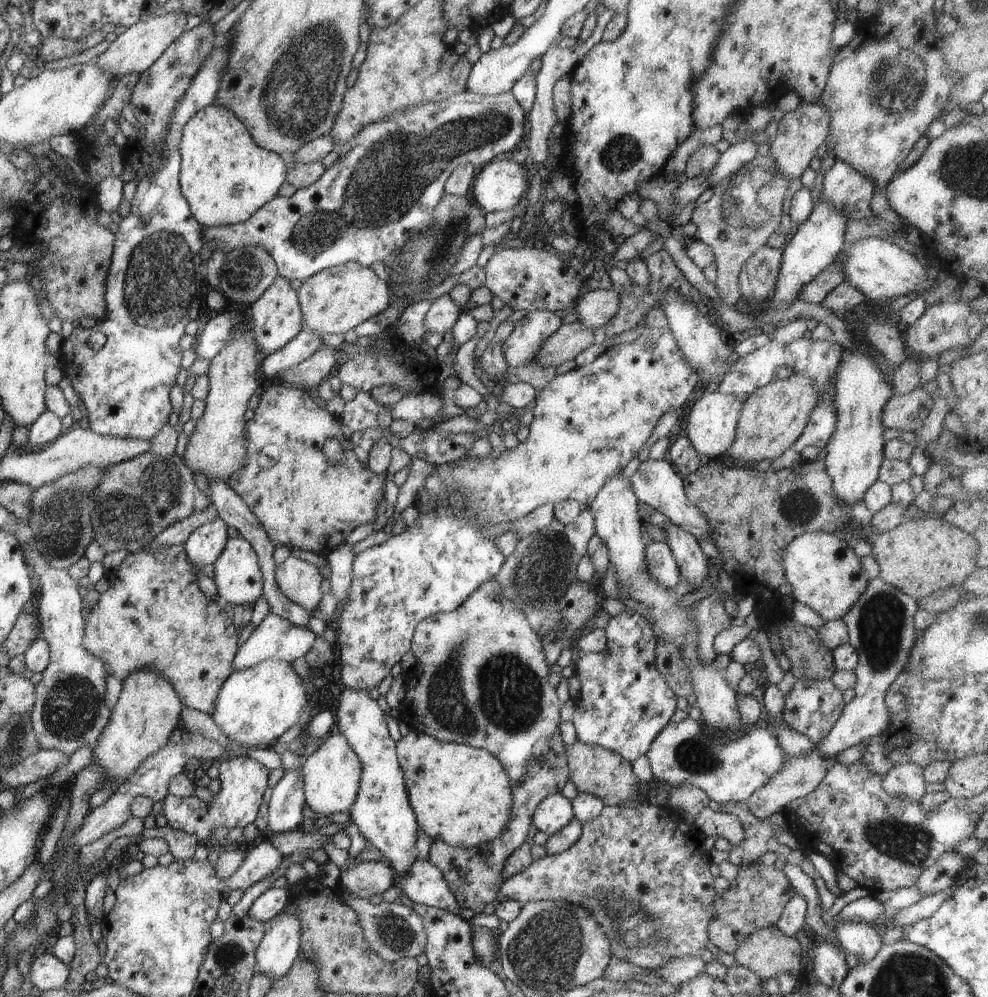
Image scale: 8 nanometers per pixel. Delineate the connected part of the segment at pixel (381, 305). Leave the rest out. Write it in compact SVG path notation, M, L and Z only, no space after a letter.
M352 261L346 264L318 271L302 283L297 290L299 305L303 314L304 330L318 332L319 335L345 333L356 328L361 322L380 314L391 305L391 290L387 280L379 278L369 267L362 266Z

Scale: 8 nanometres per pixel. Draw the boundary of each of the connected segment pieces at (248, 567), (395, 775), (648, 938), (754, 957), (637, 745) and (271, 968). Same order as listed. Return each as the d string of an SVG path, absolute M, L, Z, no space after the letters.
M230 537L213 566L213 579L222 602L254 606L263 594L261 568L252 545L245 538Z
M348 686L341 690L332 707L335 729L345 736L350 748L362 763L360 788L354 804L349 808L351 821L359 828L365 840L380 850L390 862L396 875L408 872L412 863L418 860L416 833L419 824L409 803L402 767L400 766L396 743L388 733L385 712L368 691Z
M650 803L606 805L600 816L597 816L594 820L584 821L582 828L580 838L568 850L557 855L546 854L540 860L530 863L528 868L525 868L522 872L504 880L499 890L500 896L498 896L498 899L510 899L523 905L530 901L566 899L571 903L586 907L607 934L613 956L616 955L618 958L631 962L647 971L655 971L671 958L700 956L702 950L710 944L708 925L711 923L712 907L718 895L714 889L715 878L710 873L710 853L703 849L705 834L695 825L688 824L684 819L684 815L680 814L673 806L659 807Z
M777 927L755 930L733 952L738 965L749 968L762 981L787 972L796 979L802 970L802 948L796 937L787 937Z
M625 608L609 620L605 635L605 651L575 652L572 668L581 685L571 721L578 741L607 748L632 763L648 752L652 741L671 721L677 696L656 668L658 638L646 617Z
M282 911L268 922L255 952L256 971L271 976L274 981L284 976L300 957L302 929L295 912Z

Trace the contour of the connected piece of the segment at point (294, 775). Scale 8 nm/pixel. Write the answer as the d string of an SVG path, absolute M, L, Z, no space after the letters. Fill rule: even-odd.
M299 768L284 769L282 778L273 786L269 802L268 825L272 832L285 833L303 827L305 792L303 774Z

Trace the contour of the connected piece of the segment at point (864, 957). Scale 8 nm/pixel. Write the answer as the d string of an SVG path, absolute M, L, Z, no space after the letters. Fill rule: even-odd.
M838 921L833 927L845 952L857 954L860 962L867 963L884 944L875 926L864 921Z

